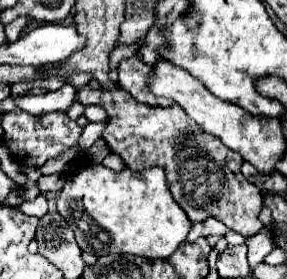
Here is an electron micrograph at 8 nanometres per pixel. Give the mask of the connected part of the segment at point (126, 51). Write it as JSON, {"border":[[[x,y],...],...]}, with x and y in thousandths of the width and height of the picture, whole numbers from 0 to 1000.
{"border":[[[460,154],[460,161],[411,161],[390,197],[383,197],[383,251],[411,240],[418,211],[453,211],[460,197],[474,197],[481,183],[481,154]]]}

